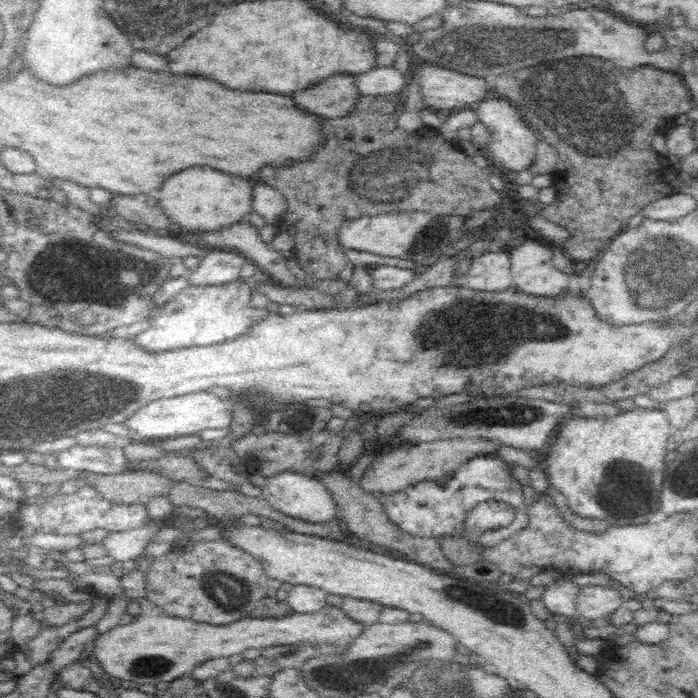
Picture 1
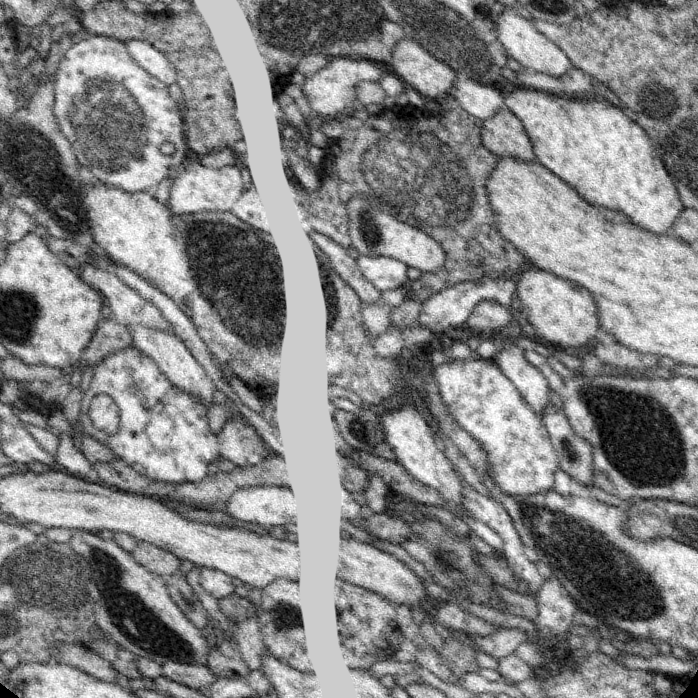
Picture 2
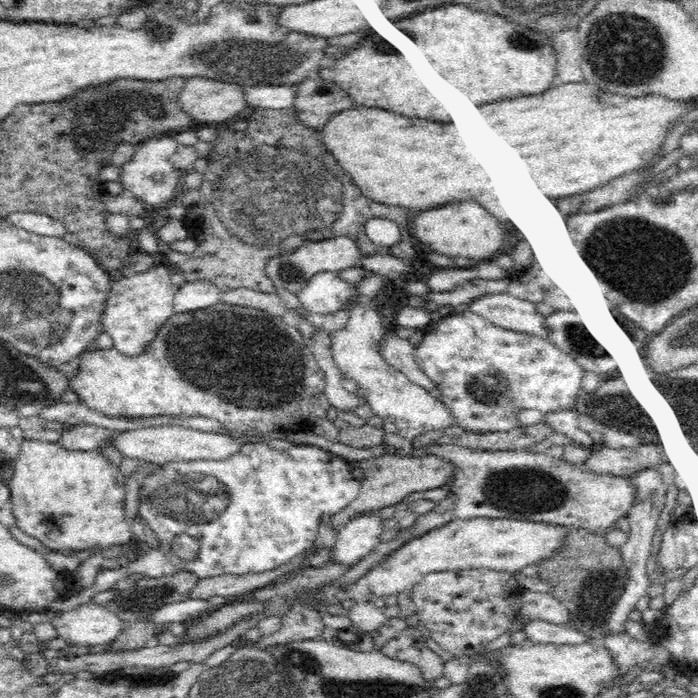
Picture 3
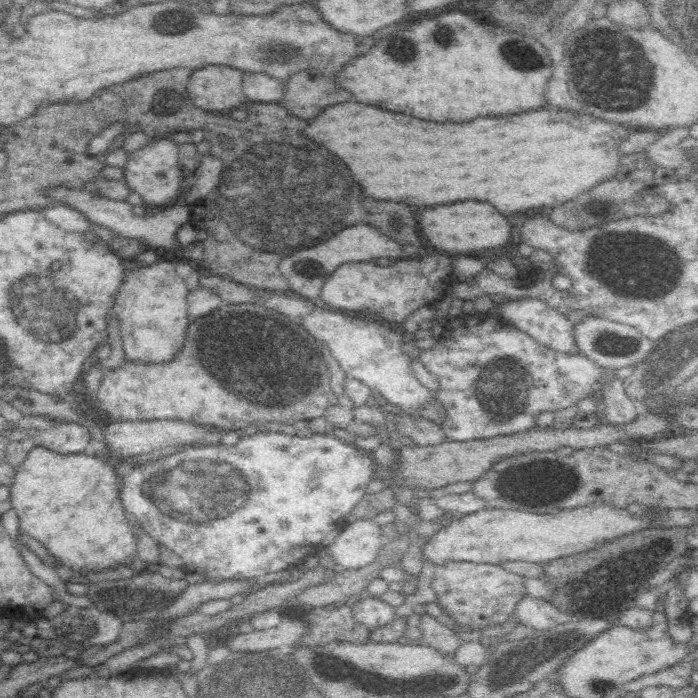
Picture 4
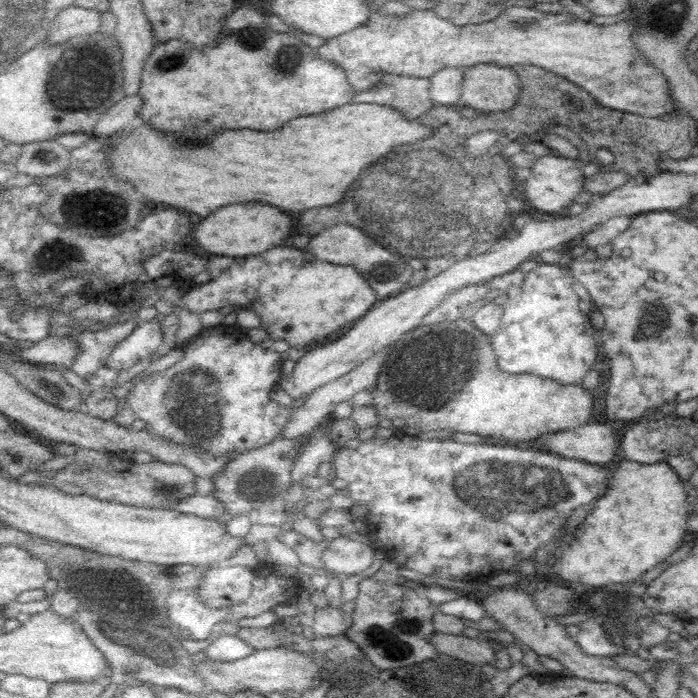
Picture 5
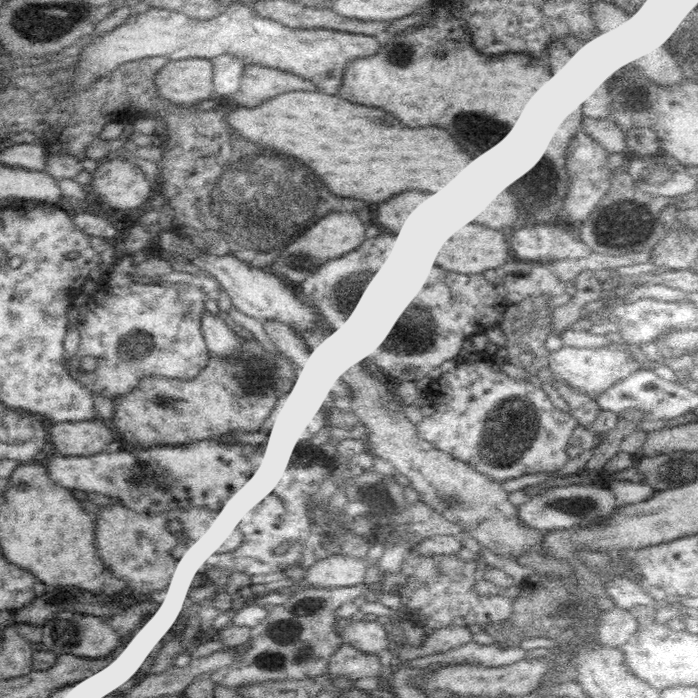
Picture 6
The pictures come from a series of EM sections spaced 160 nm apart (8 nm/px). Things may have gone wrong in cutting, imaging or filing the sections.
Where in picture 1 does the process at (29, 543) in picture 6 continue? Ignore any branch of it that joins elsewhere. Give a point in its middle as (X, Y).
(611, 468)

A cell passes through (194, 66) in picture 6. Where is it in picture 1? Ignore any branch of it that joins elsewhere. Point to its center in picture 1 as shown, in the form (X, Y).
(448, 91)

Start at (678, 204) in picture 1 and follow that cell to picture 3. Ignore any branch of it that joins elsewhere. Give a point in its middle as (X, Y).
(39, 224)

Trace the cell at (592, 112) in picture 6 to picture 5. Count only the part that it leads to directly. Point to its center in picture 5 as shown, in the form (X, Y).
(133, 32)

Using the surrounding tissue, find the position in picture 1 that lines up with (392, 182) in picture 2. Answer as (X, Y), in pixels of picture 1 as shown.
(421, 201)

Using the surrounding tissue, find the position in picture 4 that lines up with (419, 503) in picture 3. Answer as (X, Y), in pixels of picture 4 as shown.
(432, 494)

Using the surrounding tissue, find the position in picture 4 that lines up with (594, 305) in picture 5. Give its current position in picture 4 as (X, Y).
(103, 305)

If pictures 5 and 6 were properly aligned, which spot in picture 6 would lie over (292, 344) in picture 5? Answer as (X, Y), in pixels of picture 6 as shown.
(422, 358)

